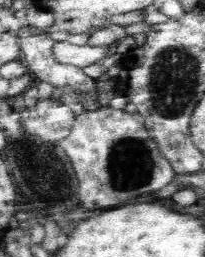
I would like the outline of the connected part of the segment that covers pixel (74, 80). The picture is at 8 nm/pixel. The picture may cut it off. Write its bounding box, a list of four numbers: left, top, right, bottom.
[17,24,101,112]

